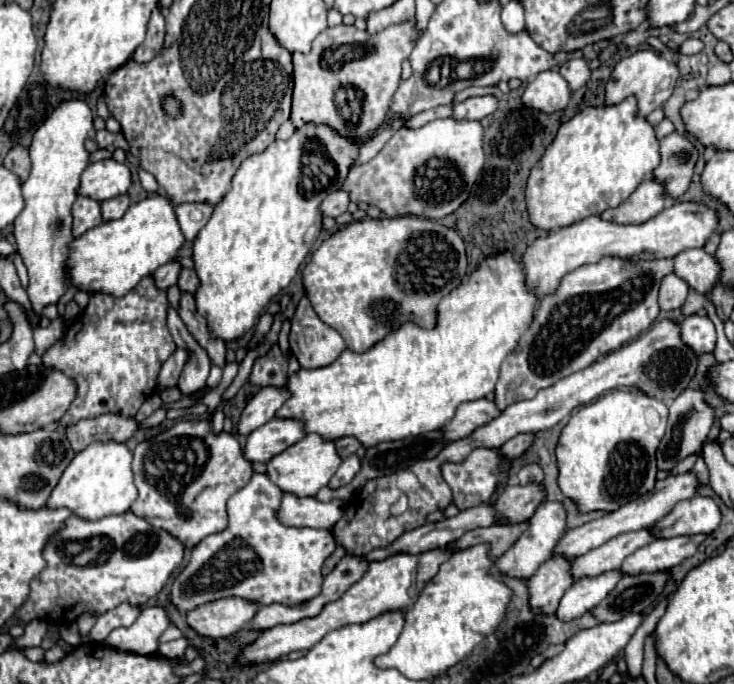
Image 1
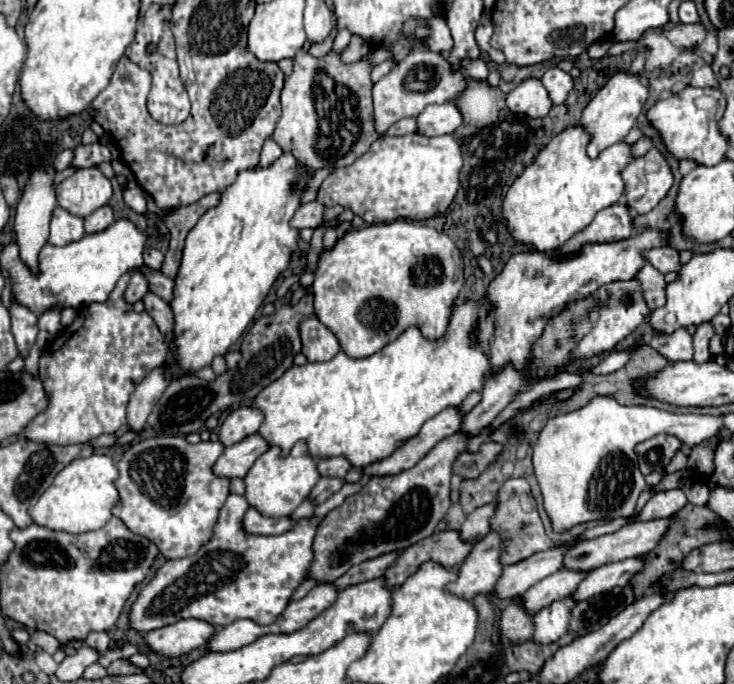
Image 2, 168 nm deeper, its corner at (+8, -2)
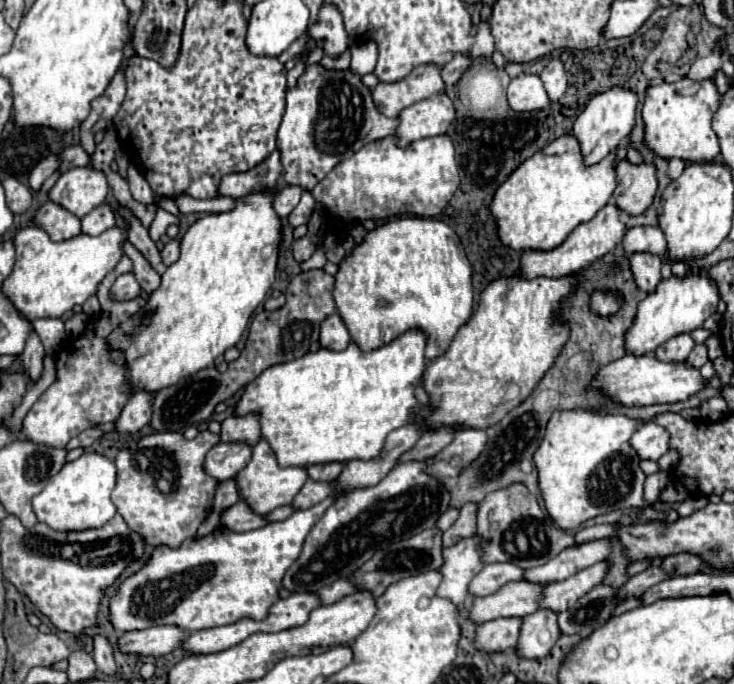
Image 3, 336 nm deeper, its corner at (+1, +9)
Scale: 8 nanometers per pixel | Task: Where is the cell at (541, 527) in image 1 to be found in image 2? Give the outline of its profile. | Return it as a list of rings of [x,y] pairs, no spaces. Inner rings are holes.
[[[496,533],[484,535],[484,539],[476,541],[468,559],[458,567],[458,577],[444,587],[444,591],[452,595],[460,595],[460,599],[472,601],[476,595],[488,595],[502,575],[500,557],[500,537]]]

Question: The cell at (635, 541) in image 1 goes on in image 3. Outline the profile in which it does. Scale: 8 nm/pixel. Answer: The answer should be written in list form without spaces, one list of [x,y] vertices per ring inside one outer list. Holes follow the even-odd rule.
[[[529,580],[511,582],[507,584],[507,588],[501,588],[499,592],[495,592],[495,596],[475,598],[471,608],[461,610],[461,616],[471,616],[471,620],[475,620],[477,624],[483,624],[495,618],[507,618],[507,616],[523,618],[539,610],[545,586],[547,584],[529,582]]]

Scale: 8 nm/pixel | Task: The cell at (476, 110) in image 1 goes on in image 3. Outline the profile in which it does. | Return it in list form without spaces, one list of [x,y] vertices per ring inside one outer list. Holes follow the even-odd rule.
[[[441,92],[433,98],[411,104],[399,114],[399,128],[395,136],[399,144],[407,146],[415,140],[445,134],[449,124],[455,120],[453,100]]]

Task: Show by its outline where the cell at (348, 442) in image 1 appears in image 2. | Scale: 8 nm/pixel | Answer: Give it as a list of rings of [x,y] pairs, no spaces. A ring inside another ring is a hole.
[[[330,457],[330,459],[320,459],[316,469],[320,471],[322,477],[340,477],[340,479],[344,479],[348,469],[350,469],[350,463],[344,457]]]

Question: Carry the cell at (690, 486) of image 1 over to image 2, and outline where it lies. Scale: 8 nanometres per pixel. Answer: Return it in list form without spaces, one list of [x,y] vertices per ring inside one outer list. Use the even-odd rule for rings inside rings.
[[[558,545],[548,551],[536,553],[516,565],[504,567],[504,575],[500,575],[500,583],[496,583],[490,595],[498,599],[514,599],[516,595],[524,595],[528,587],[560,571],[566,551],[568,551],[566,545]]]

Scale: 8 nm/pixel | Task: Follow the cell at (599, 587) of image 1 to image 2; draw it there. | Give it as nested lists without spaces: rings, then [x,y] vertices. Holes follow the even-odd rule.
[[[566,597],[566,599],[558,599],[552,605],[538,611],[532,619],[536,623],[532,641],[544,643],[544,645],[558,641],[568,631],[568,621],[570,621],[574,605],[576,603],[570,597]]]

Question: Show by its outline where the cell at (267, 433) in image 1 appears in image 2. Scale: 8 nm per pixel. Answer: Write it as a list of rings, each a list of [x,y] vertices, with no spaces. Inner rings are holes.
[[[256,433],[248,439],[242,439],[240,443],[226,447],[220,459],[214,463],[212,471],[216,471],[216,477],[244,477],[248,469],[254,465],[254,461],[268,449],[268,443]]]

